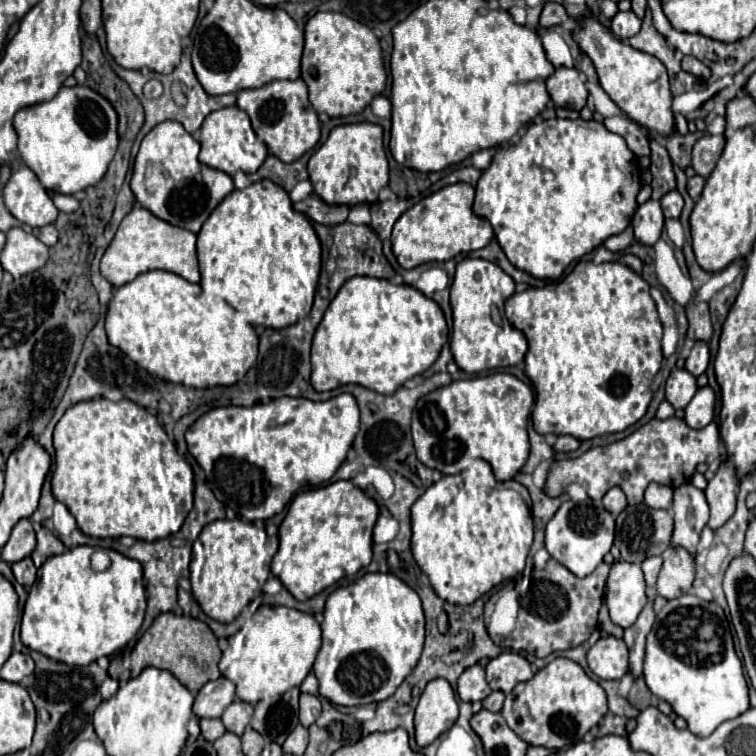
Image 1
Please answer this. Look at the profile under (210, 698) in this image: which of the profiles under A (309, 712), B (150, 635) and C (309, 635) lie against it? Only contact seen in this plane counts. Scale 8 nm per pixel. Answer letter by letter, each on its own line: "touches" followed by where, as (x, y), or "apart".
A: apart
B: touches (207, 682)
C: touches (232, 682)

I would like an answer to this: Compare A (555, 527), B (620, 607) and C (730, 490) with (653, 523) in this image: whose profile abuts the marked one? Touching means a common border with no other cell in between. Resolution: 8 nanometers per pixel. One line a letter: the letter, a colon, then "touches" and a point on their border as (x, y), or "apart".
A: touches (614, 530)
B: touches (629, 562)
C: apart

